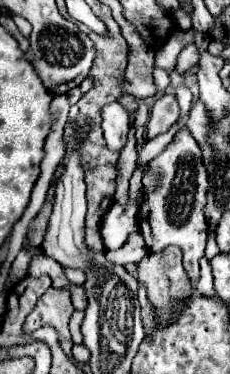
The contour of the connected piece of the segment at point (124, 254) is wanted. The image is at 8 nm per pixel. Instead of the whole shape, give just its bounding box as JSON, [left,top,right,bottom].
[105,231,147,265]

